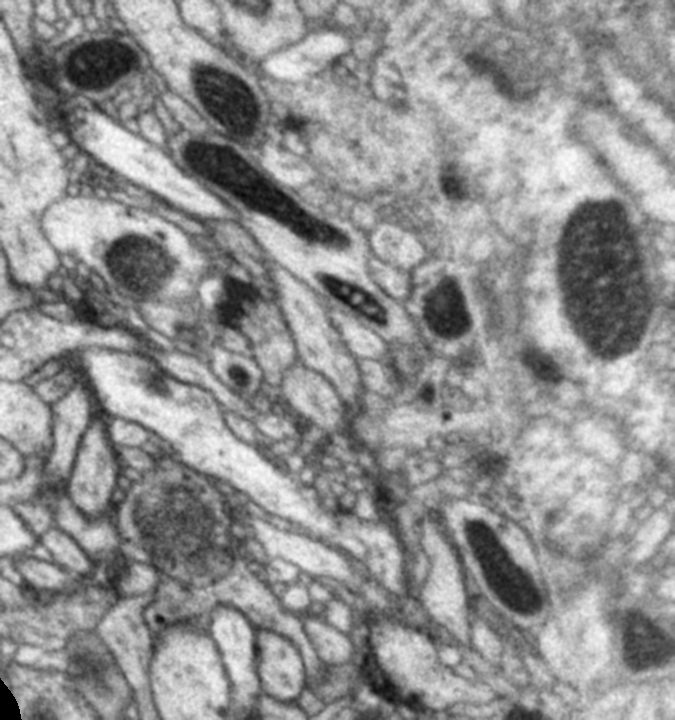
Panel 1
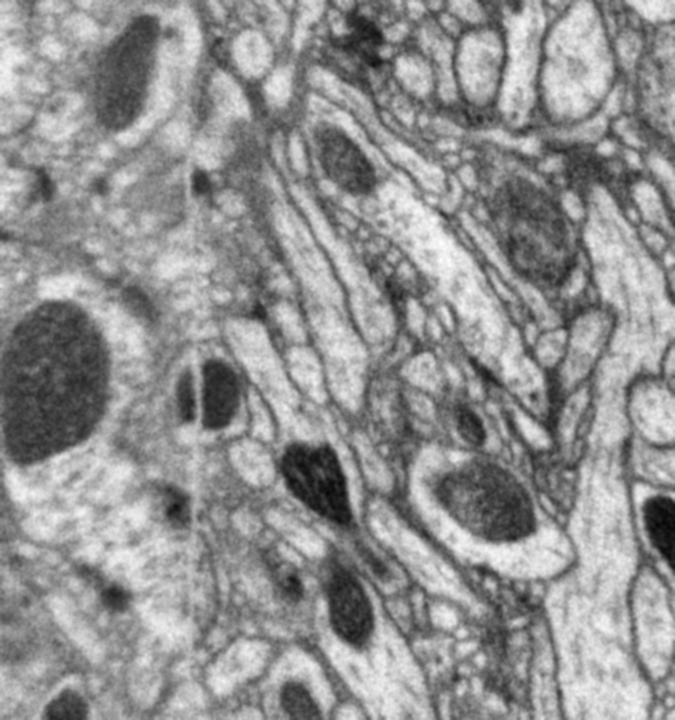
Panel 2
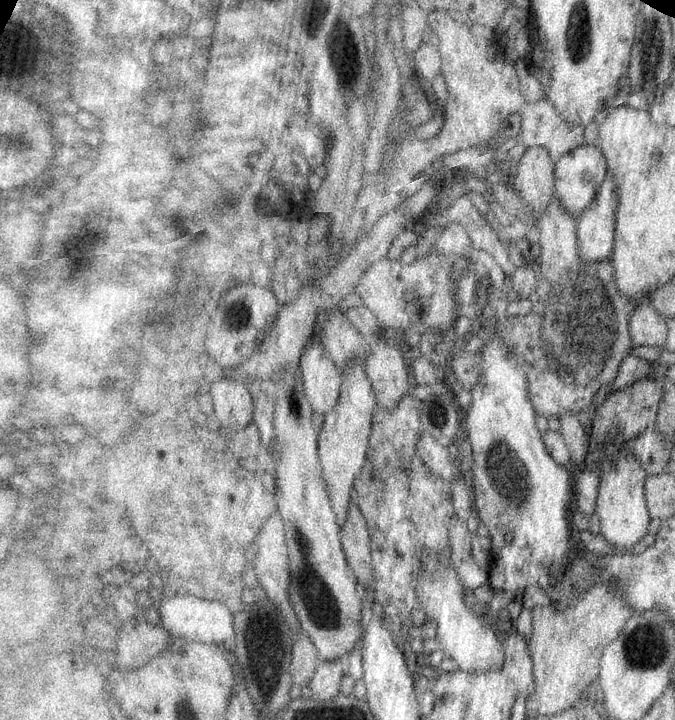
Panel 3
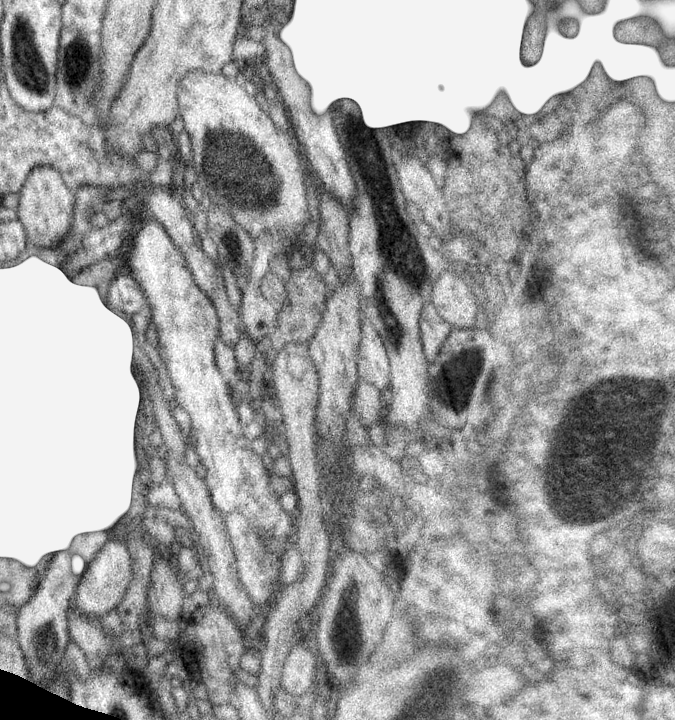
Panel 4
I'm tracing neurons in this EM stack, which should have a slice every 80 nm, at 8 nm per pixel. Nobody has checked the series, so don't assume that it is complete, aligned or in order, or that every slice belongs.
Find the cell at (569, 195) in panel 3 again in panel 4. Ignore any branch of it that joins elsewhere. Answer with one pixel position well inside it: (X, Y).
(102, 585)

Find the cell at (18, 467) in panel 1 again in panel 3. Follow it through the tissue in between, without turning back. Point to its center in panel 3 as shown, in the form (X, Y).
(665, 497)

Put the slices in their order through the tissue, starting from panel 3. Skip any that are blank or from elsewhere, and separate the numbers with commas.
3, 1, 4, 2

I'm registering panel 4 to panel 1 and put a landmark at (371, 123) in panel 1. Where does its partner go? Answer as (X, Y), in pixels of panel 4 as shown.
(505, 189)

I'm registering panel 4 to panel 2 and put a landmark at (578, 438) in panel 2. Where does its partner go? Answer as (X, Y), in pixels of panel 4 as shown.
(127, 197)

